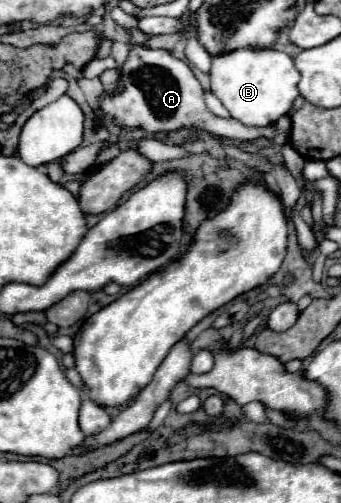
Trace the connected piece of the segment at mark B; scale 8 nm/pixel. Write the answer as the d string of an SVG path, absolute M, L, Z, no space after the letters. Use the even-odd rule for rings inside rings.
M236 48L234 52L220 52L210 58L212 94L228 108L232 118L244 126L272 126L280 116L288 114L294 100L300 96L300 72L294 68L294 60L286 52L276 48Z

